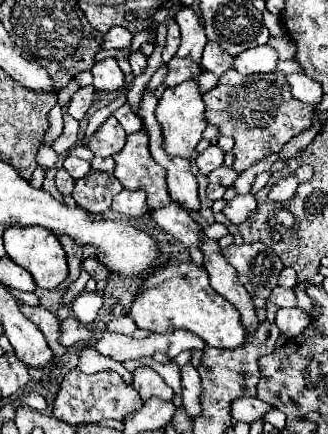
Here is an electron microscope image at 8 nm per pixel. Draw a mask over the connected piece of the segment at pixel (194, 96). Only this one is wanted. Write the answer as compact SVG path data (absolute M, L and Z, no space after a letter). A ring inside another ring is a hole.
M187 79L185 83L165 89L163 97L159 99L157 105L157 121L163 129L163 149L171 155L171 157L183 157L183 159L191 159L197 143L201 141L201 133L207 127L207 123L203 121L203 113L205 113L205 105L201 99L201 91L197 89L195 79Z

